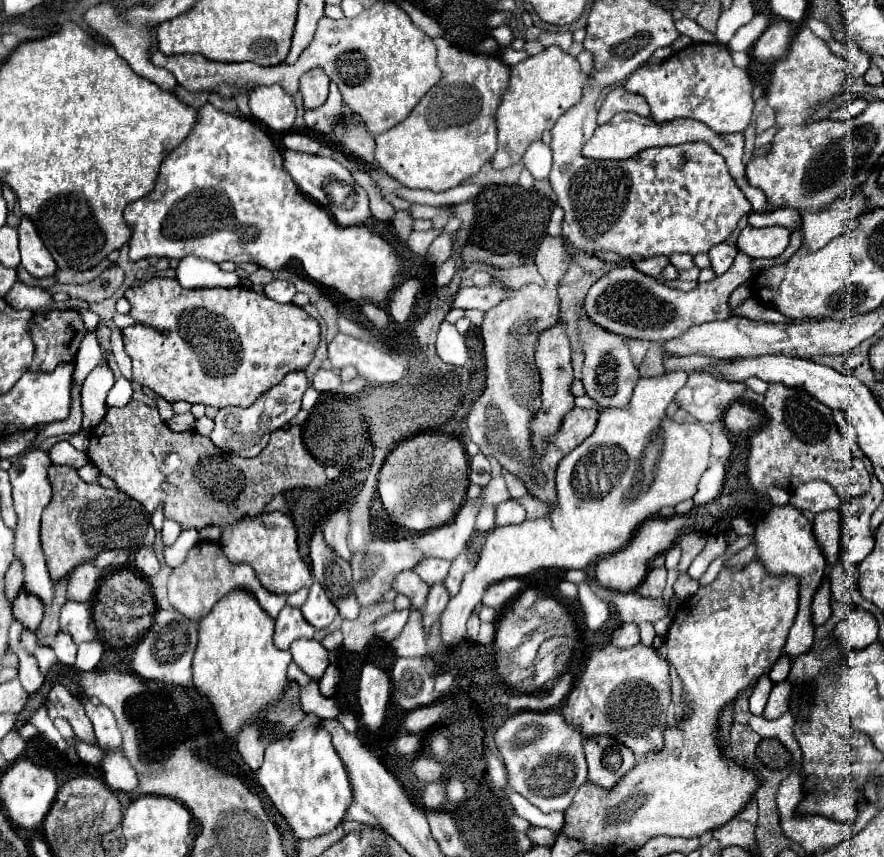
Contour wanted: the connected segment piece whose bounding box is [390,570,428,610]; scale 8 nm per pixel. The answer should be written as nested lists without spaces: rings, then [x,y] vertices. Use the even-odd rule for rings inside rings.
[[[404,570],[404,572],[396,574],[390,588],[396,590],[398,594],[404,594],[412,602],[412,608],[416,608],[416,610],[424,604],[424,594],[428,592],[428,584],[424,584],[420,580],[420,576],[414,574],[412,570]]]

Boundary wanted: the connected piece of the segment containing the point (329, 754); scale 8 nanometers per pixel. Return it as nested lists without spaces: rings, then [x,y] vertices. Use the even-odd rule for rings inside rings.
[[[306,714],[306,718],[286,736],[278,736],[270,742],[264,754],[264,764],[258,770],[258,782],[272,800],[272,804],[278,808],[278,812],[286,818],[290,830],[298,840],[310,840],[322,834],[328,834],[334,830],[348,808],[348,802],[352,800],[352,790],[348,786],[348,776],[344,766],[340,764],[340,758],[336,758],[336,750],[330,742],[330,734],[320,726],[320,718],[316,714]]]

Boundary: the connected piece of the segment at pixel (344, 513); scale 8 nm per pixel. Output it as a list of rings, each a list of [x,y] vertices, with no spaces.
[[[348,508],[338,510],[336,514],[332,514],[332,518],[326,518],[322,524],[324,542],[328,544],[328,548],[334,550],[338,558],[342,558],[350,564],[352,552],[346,544],[346,532],[348,532]]]

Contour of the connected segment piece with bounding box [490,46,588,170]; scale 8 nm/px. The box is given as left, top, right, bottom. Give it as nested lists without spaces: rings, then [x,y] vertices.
[[[550,46],[536,56],[530,56],[514,66],[510,66],[508,90],[500,98],[496,110],[496,128],[498,128],[498,150],[492,156],[490,164],[498,170],[512,166],[522,160],[530,142],[540,140],[544,130],[550,130],[554,122],[580,100],[580,92],[588,76],[580,72],[578,60],[558,46]]]

